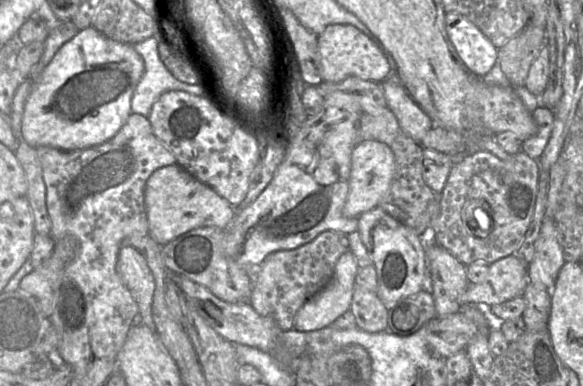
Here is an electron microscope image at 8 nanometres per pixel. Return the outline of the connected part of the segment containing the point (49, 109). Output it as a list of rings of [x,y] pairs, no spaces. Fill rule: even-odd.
[[[87,27],[61,46],[34,81],[21,118],[20,141],[64,151],[98,145],[115,135],[131,112],[131,100],[144,72],[133,45],[111,40]]]

